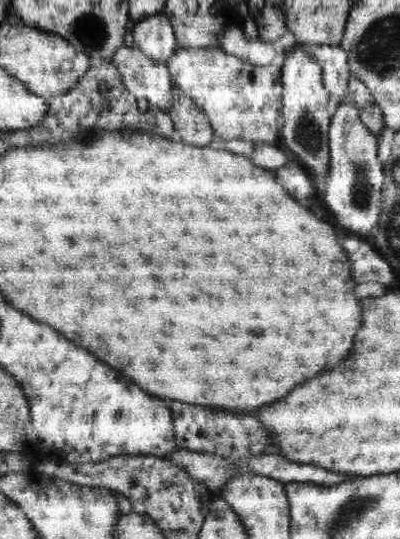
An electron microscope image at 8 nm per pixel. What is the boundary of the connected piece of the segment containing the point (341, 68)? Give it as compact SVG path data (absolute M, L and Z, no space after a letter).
M295 44L285 52L291 52L296 46L300 46L304 52L308 52L314 60L322 66L322 82L328 91L328 95L334 95L339 103L349 95L348 80L351 76L348 54L340 45L310 45Z

